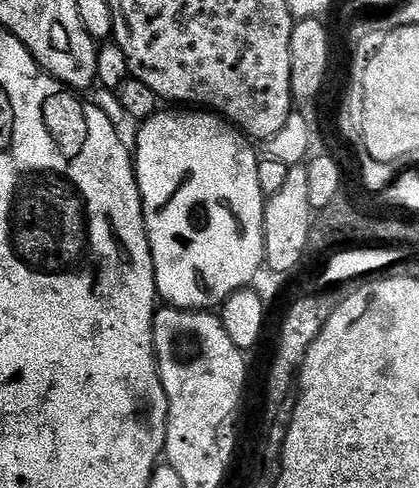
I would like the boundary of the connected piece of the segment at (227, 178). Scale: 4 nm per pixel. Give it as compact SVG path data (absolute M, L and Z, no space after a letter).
M158 111L146 121L140 122L135 145L135 168L137 186L141 192L141 206L145 216L145 230L149 233L149 246L155 267L158 298L166 306L174 309L213 311L224 303L230 295L240 289L252 286L257 272L265 265L265 236L263 235L263 215L265 214L266 195L259 187L259 153L252 149L250 138L234 127L224 117L212 111L181 111L185 113L164 113Z

